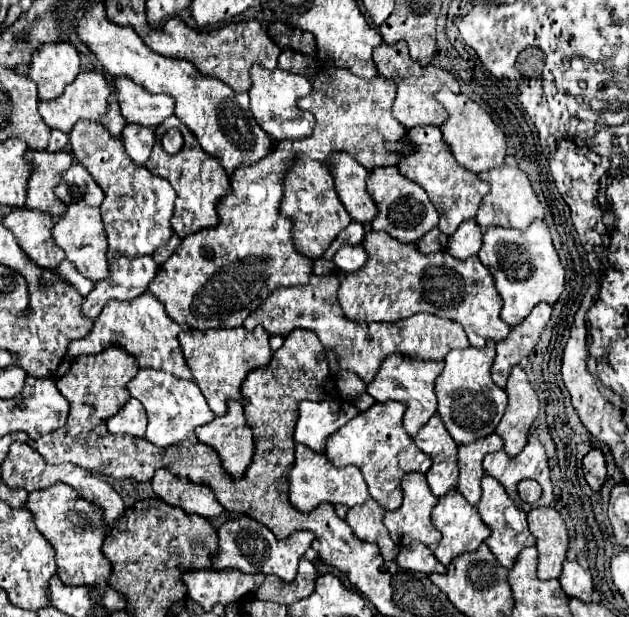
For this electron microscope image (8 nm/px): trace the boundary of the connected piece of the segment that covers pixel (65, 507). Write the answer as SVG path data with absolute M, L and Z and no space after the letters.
M56 483L42 491L32 491L26 501L26 509L32 513L38 531L48 539L48 543L56 551L56 575L68 585L94 585L100 579L108 579L112 567L102 553L104 541L104 521L100 519L100 511L84 503L84 499L76 499L76 491L66 483Z

